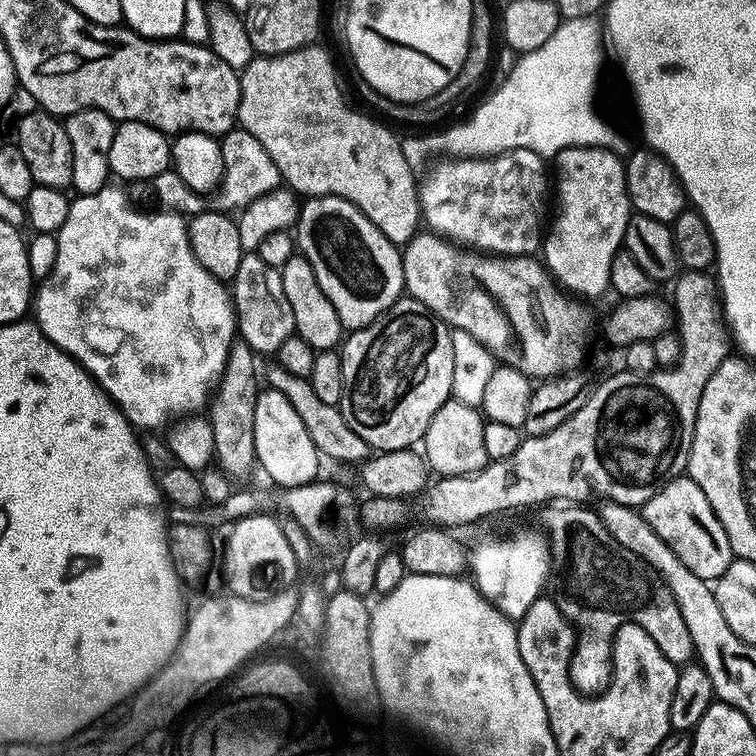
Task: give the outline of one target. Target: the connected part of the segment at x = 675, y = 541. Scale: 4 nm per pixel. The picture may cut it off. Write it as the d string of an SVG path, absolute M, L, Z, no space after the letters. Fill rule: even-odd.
M681 478L671 480L666 486L662 486L644 505L642 511L646 522L654 526L654 534L682 558L682 562L698 578L715 582L721 574L730 566L734 559L730 538L726 538L726 530L722 530L722 522L714 514L710 502L706 502L706 494L698 490L693 480Z

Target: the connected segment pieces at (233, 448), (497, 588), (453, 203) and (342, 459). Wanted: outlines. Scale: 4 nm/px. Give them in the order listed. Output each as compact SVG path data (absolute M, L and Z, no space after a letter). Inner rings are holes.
M244 341L233 343L224 368L223 378L210 404L208 419L214 430L216 462L219 469L233 481L246 479L257 469L257 450L254 444L254 406L260 393L256 384L256 354Z
M528 528L509 536L480 540L476 549L473 547L470 552L470 572L473 572L476 587L500 611L500 615L513 622L519 622L535 600L542 596L548 571L551 573L553 568L553 554L545 533L531 532Z
M515 148L512 152L498 152L479 158L437 160L440 161L429 170L428 177L425 180L423 177L418 184L422 220L432 227L429 229L435 235L456 246L493 257L531 257L541 251L542 229L546 224L544 211L550 208L550 168L544 165L547 164L545 157L525 148Z
M273 363L271 367L267 383L271 387L277 388L286 397L286 402L290 402L290 406L294 406L298 418L302 418L302 426L306 426L306 434L310 434L310 442L314 442L316 451L325 461L337 460L340 464L356 466L373 455L372 447L362 438L358 438L358 434L354 434L354 430L350 430L350 426L340 413L339 407L330 402L322 402L322 398L318 398L314 386L310 386L306 376L290 374L278 363Z

